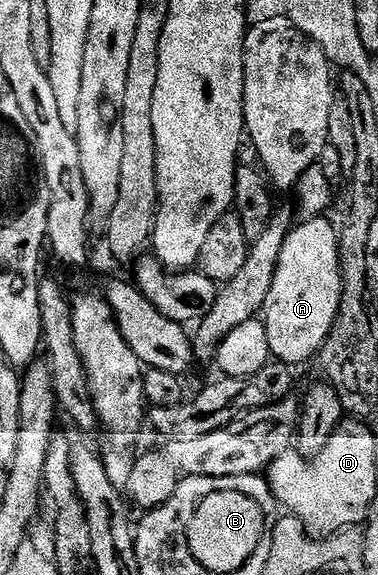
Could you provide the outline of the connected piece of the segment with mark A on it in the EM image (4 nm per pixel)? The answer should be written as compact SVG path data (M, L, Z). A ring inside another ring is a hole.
M328 217L297 222L278 257L274 285L264 302L262 322L273 356L289 365L304 363L319 352L340 308L340 250L334 223Z

